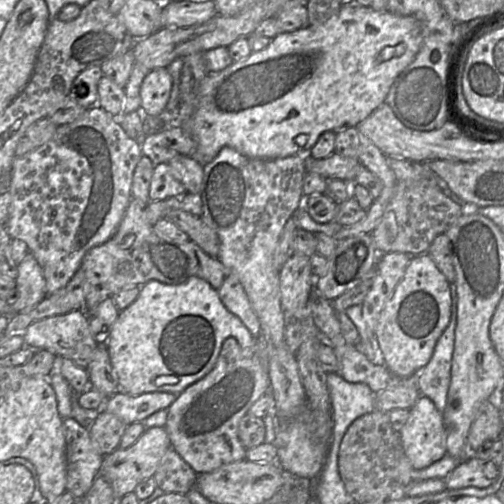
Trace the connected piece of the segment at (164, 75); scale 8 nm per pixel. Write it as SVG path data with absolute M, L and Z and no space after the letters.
M156 68L145 76L139 110L144 117L158 117L165 111L172 90L172 77L166 68Z

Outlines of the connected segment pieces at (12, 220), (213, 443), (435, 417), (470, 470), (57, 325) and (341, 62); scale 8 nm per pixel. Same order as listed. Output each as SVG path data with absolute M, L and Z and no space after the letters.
M95 105L77 120L57 126L54 136L45 144L15 157L10 175L12 203L7 231L11 238L26 243L43 271L48 295L69 283L90 249L116 233L132 199L133 173L142 156L141 145L125 133L117 118Z
M260 335L252 349L242 349L233 337L227 338L213 369L177 395L168 408L164 426L171 446L198 474L246 459L246 449L238 438L239 422L253 403L270 393L267 344Z
M420 396L409 410L409 417L398 434L403 454L414 470L423 470L447 454L443 416L434 403L425 396Z
M466 457L444 479L447 490L468 487L487 488L498 478L499 467L493 462L476 457Z
M71 311L39 320L27 328L23 337L25 347L33 350L47 350L56 356L71 359L84 369L87 369L98 348L90 331L89 317L82 311Z
M355 3L341 6L340 10L325 23L318 26L308 25L293 32L280 33L270 44L259 52L252 52L247 58L233 62L219 72L209 72L202 80L198 90L198 104L192 117L181 128L191 135L197 143L192 158L202 166L211 162L223 147L231 147L242 155L252 159L275 159L293 155L309 155L319 137L327 131L339 132L349 127L357 127L388 95L390 87L399 74L414 60L422 44L421 22L414 16L402 16L390 11L376 11L370 6L364 7Z

